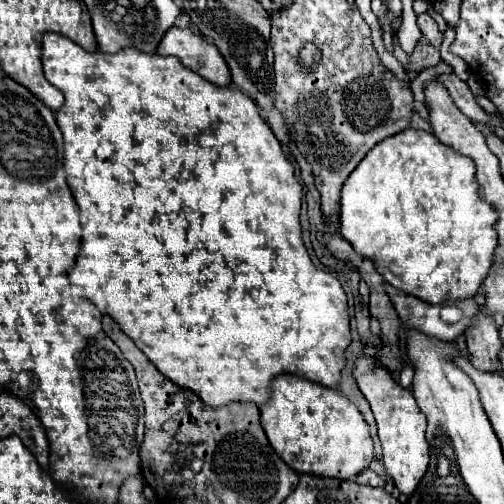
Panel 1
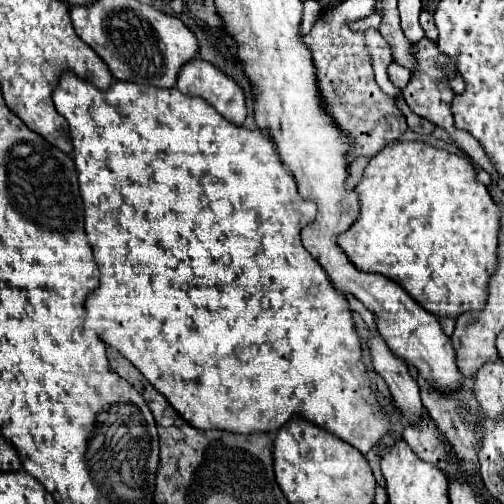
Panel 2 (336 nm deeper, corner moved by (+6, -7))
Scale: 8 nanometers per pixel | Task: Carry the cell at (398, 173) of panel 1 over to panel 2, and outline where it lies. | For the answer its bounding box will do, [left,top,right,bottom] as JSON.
[337,141,501,317]

